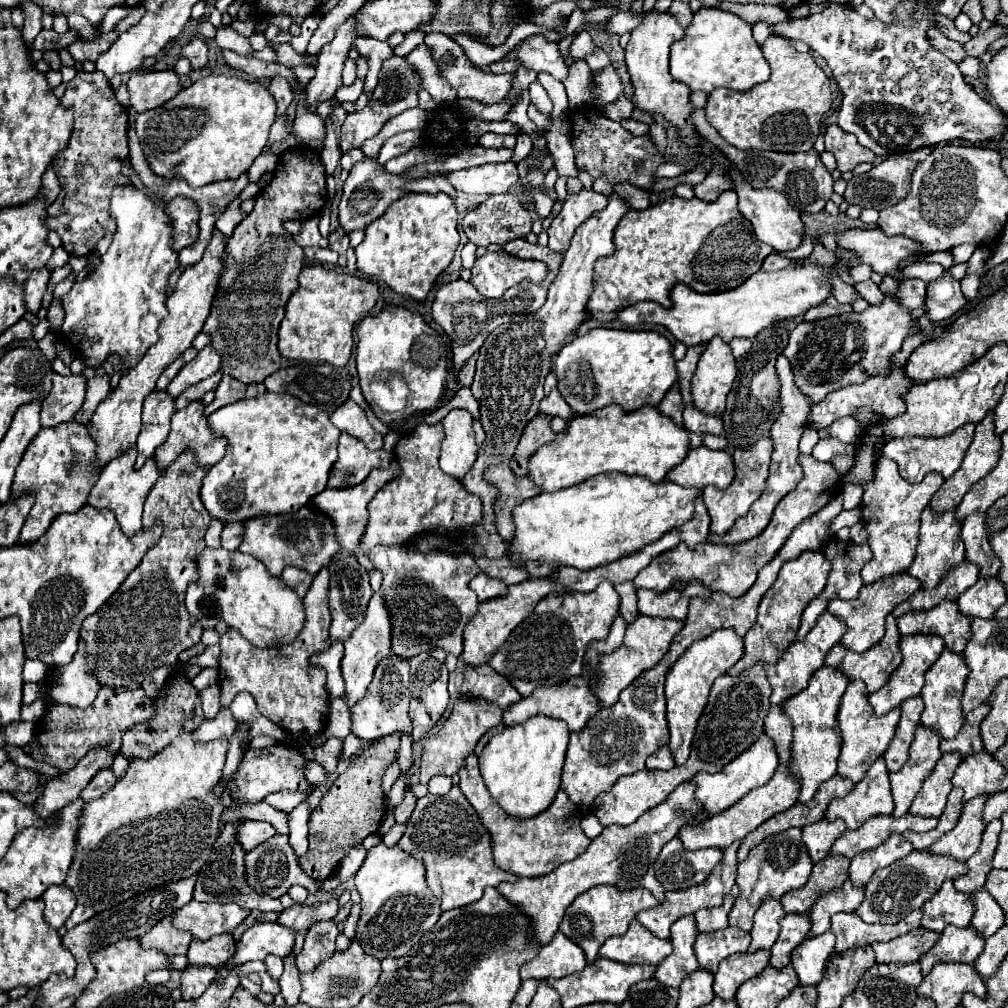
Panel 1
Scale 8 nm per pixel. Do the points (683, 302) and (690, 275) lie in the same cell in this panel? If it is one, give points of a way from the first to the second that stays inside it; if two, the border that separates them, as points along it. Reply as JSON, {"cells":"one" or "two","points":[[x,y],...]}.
{"cells":"two","points":[[665,308],[673,306],[671,299],[672,288],[675,288],[678,284],[689,286],[692,290],[696,290],[696,292],[706,293]]}

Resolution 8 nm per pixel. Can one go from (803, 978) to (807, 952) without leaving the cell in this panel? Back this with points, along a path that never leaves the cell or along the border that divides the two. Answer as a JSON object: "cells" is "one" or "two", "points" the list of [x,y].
{"cells":"one","points":[[810,965]]}

